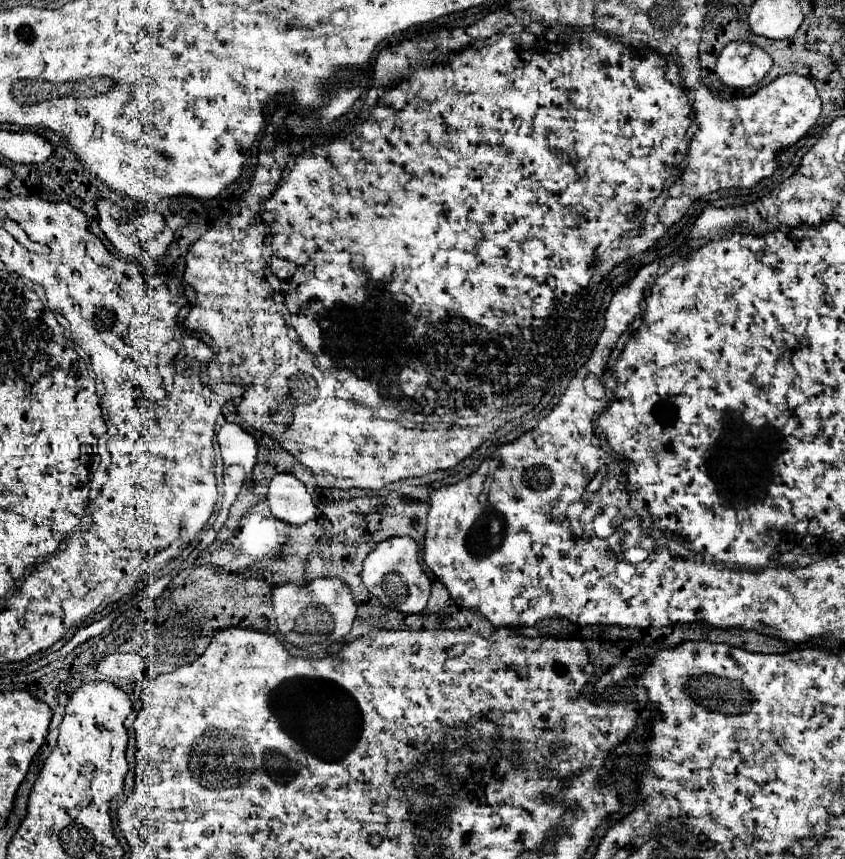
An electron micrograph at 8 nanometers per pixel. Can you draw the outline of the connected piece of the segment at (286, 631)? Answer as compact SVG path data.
M317 577L305 585L285 583L273 589L273 611L279 625L279 633L293 645L307 653L319 653L323 647L341 641L349 631L357 615L357 603L349 587L337 577Z

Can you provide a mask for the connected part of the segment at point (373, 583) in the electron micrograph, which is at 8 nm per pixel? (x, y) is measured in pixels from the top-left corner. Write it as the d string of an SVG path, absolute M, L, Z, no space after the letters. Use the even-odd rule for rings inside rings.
M389 537L381 541L365 559L363 563L363 583L373 593L379 597L379 601L389 607L397 609L403 613L421 613L427 605L429 593L431 593L431 581L423 573L419 565L419 549L417 543L411 537Z

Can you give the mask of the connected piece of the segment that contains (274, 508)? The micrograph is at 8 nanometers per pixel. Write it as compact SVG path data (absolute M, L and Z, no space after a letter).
M291 473L275 475L269 483L267 503L271 513L291 525L303 525L315 517L315 505L305 485Z

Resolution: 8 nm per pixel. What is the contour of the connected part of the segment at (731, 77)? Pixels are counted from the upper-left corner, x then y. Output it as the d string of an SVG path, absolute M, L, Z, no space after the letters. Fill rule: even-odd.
M733 41L723 47L717 59L717 75L729 87L757 85L771 69L773 59L757 45Z

